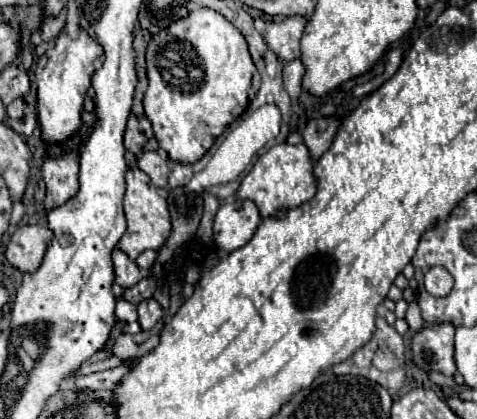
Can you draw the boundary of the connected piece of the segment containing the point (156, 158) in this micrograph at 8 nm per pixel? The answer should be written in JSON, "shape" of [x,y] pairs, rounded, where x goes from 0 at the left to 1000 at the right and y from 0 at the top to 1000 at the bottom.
{"shape":[[[306,360],[294,379],[289,379],[289,399],[319,427],[319,437],[327,446],[348,446],[352,442],[352,418],[356,418],[356,403],[352,403],[352,384],[344,375],[335,375],[331,365],[323,360]]]}

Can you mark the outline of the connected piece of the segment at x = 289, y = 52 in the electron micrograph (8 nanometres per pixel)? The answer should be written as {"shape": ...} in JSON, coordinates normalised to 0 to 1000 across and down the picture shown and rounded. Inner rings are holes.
{"shape":[[[616,36],[616,41],[600,41],[587,55],[558,55],[558,74],[553,74],[553,93],[562,103],[562,112],[595,146],[612,146],[625,141],[629,126],[629,88],[633,74],[642,64],[642,41],[633,36]]]}

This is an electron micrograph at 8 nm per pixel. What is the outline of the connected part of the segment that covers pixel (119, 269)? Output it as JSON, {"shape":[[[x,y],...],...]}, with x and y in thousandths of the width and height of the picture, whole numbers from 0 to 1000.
{"shape":[[[243,594],[235,604],[235,628],[239,628],[239,652],[243,652],[243,675],[256,680],[260,690],[281,685],[298,666],[294,642],[268,609],[260,609],[260,599]]]}

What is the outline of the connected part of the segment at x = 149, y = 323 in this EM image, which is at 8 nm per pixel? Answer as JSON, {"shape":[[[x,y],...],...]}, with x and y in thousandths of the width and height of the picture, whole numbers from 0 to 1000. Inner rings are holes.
{"shape":[[[323,714],[289,723],[289,771],[298,790],[314,790],[340,761],[340,733]]]}

